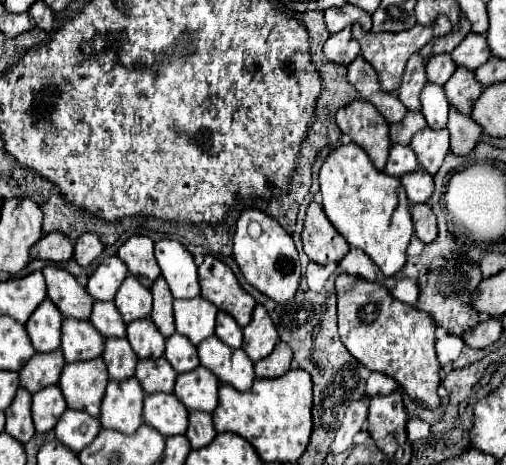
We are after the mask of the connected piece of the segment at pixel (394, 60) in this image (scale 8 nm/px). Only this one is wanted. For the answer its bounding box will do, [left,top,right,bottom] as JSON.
[353,17,451,91]

